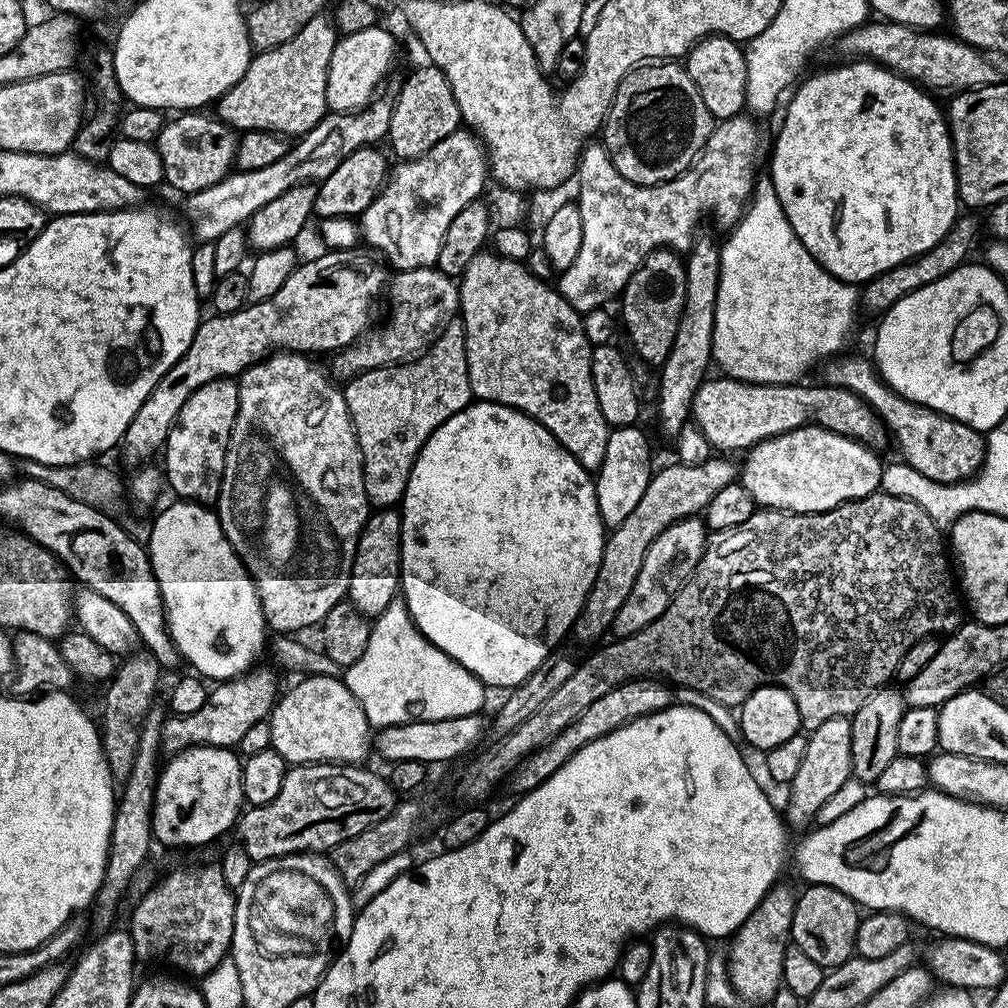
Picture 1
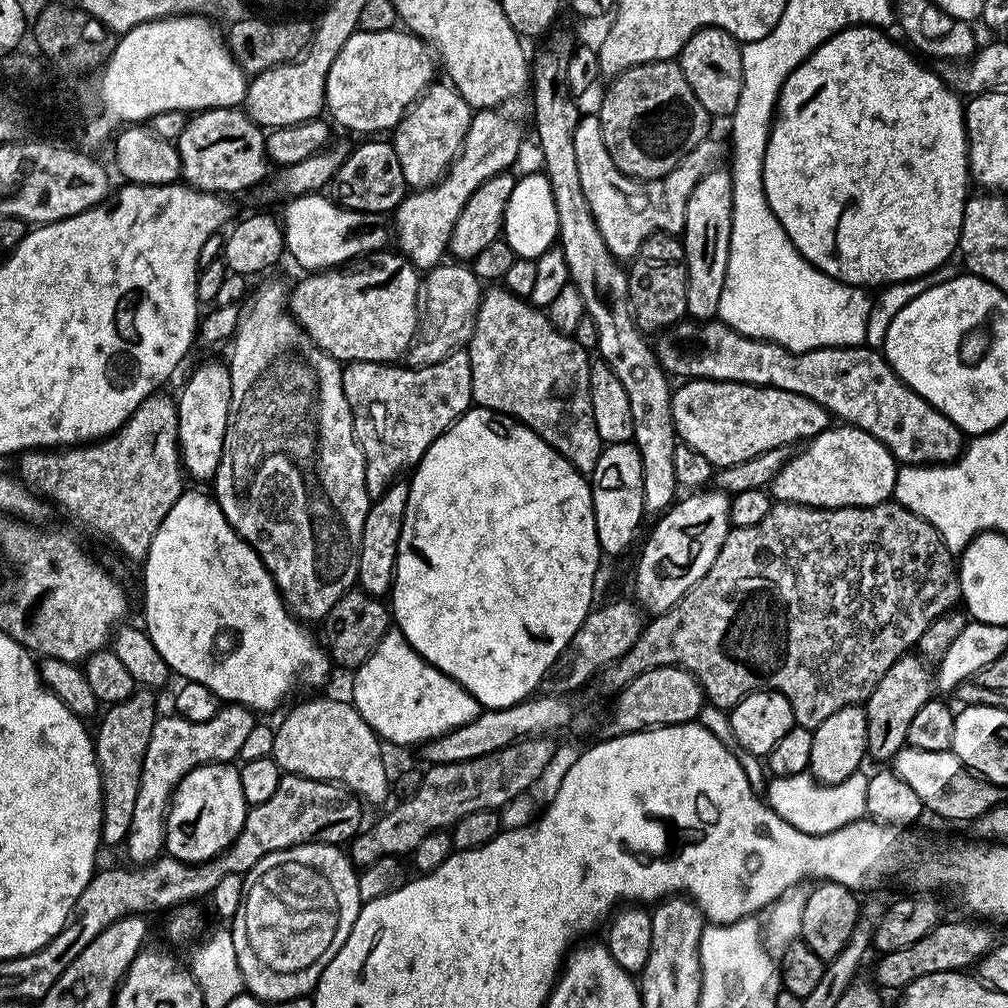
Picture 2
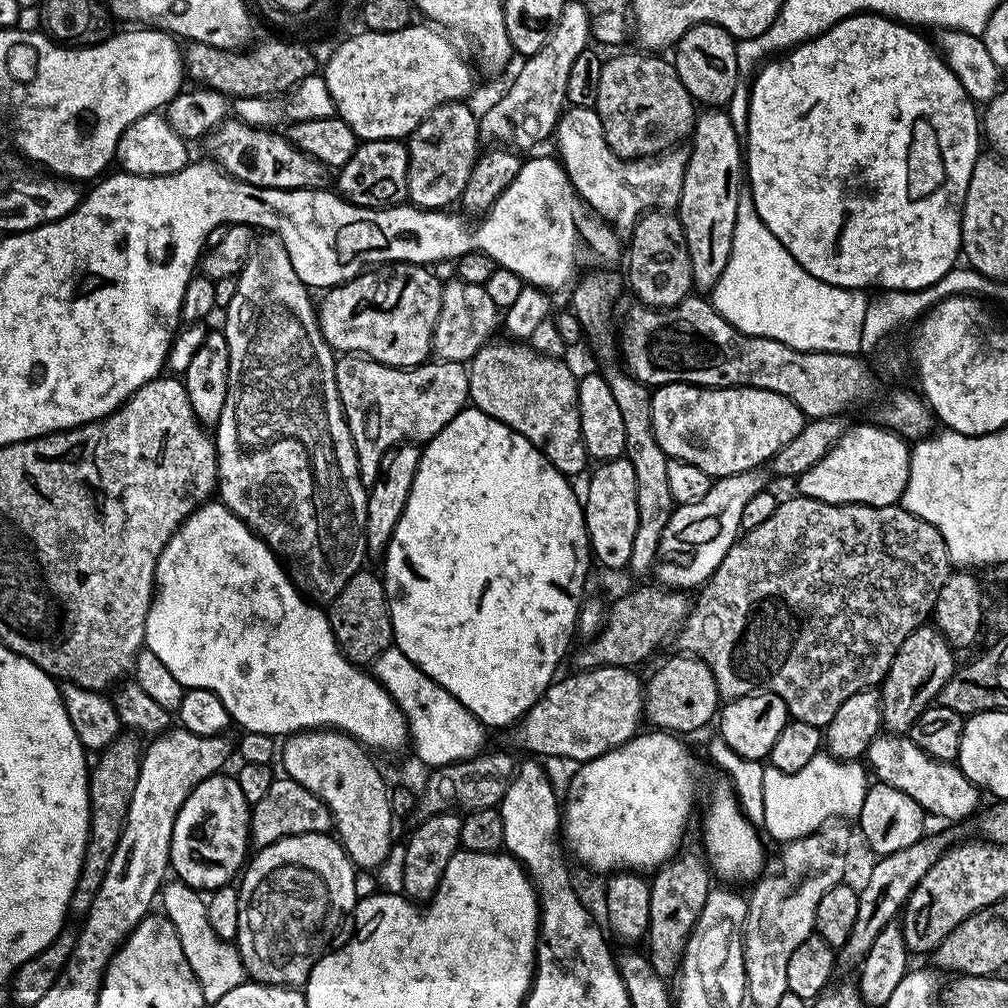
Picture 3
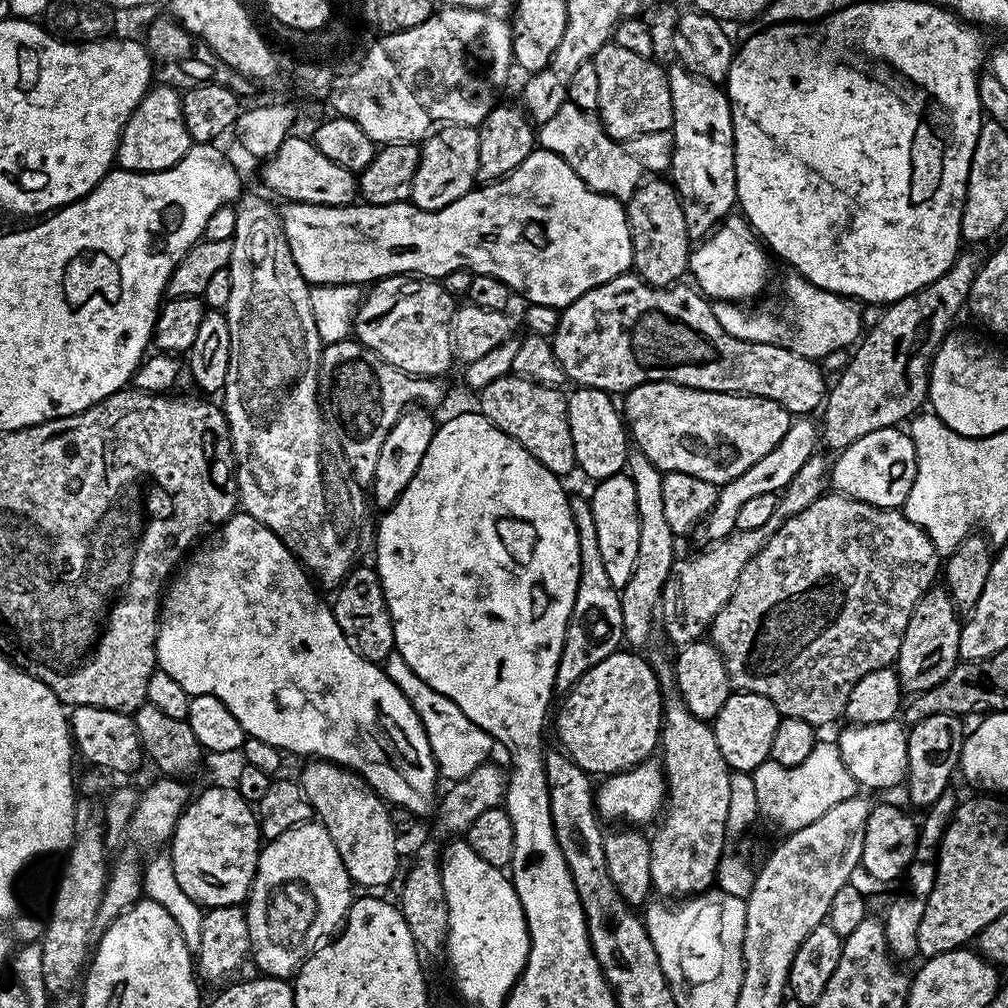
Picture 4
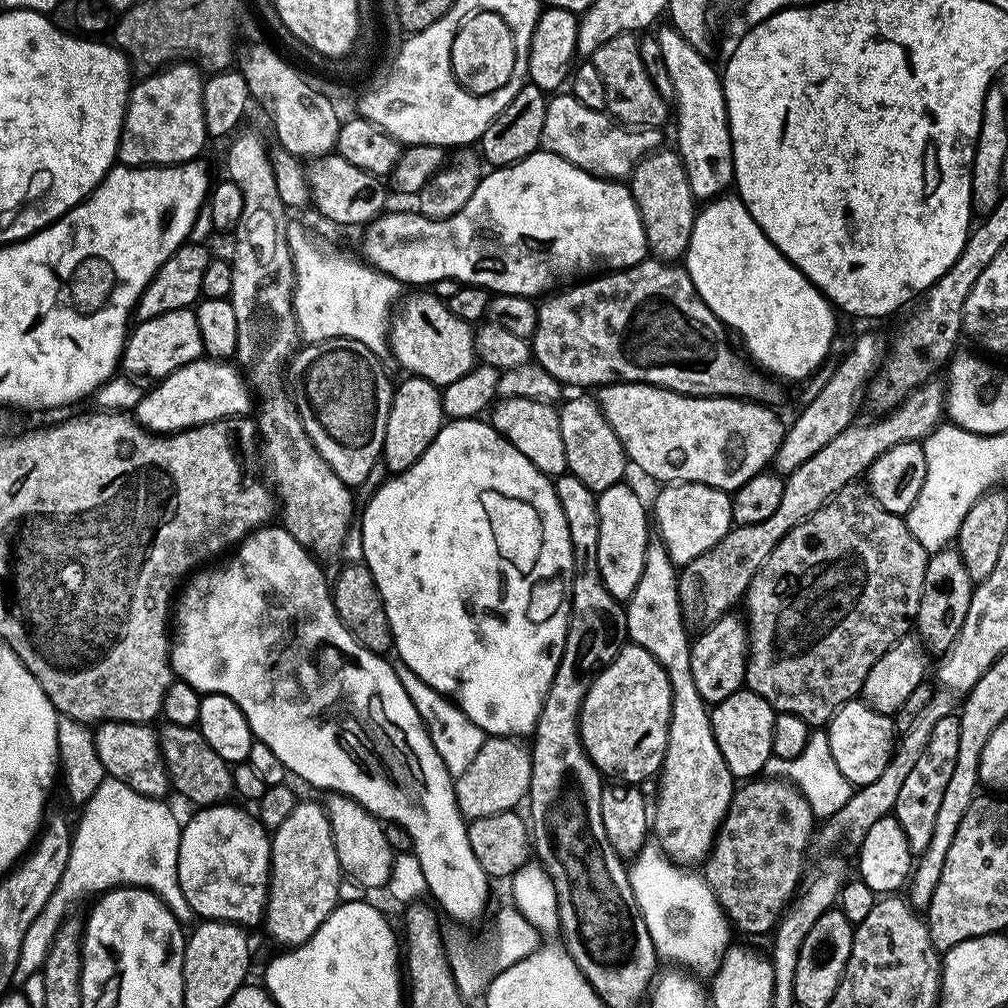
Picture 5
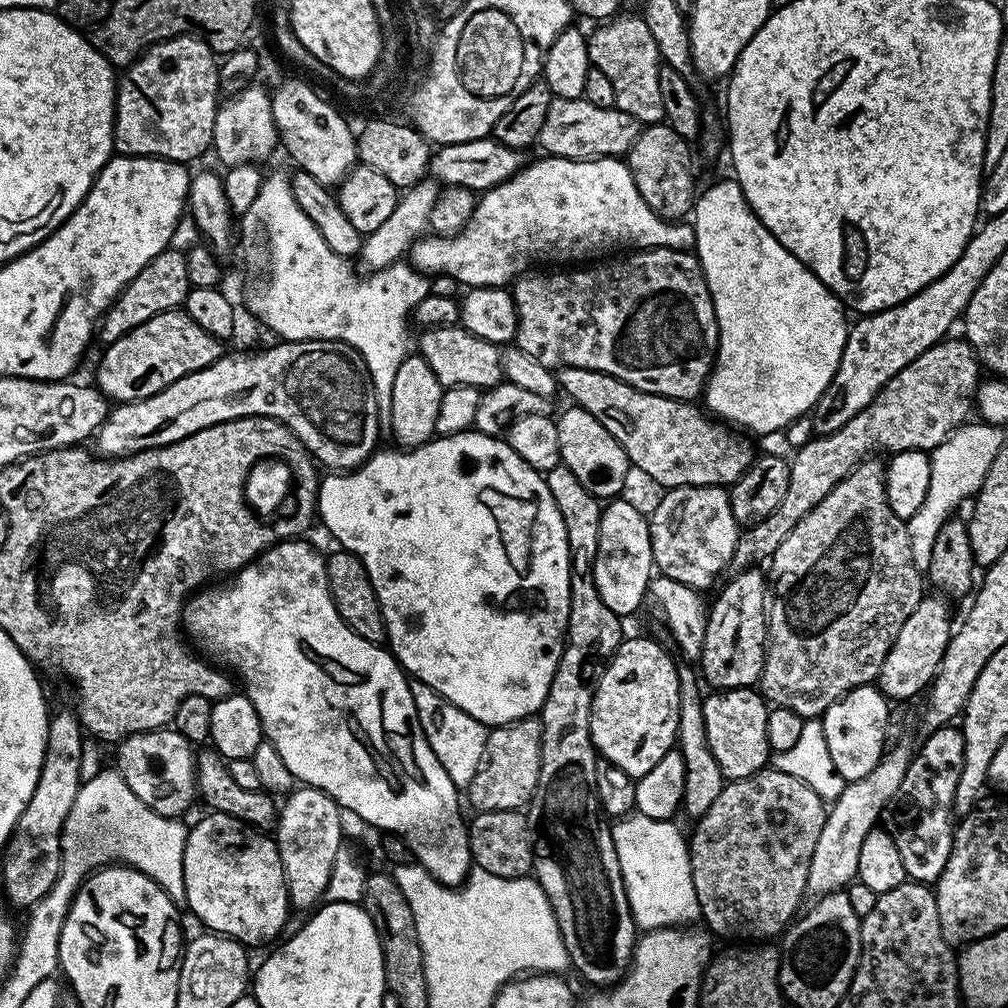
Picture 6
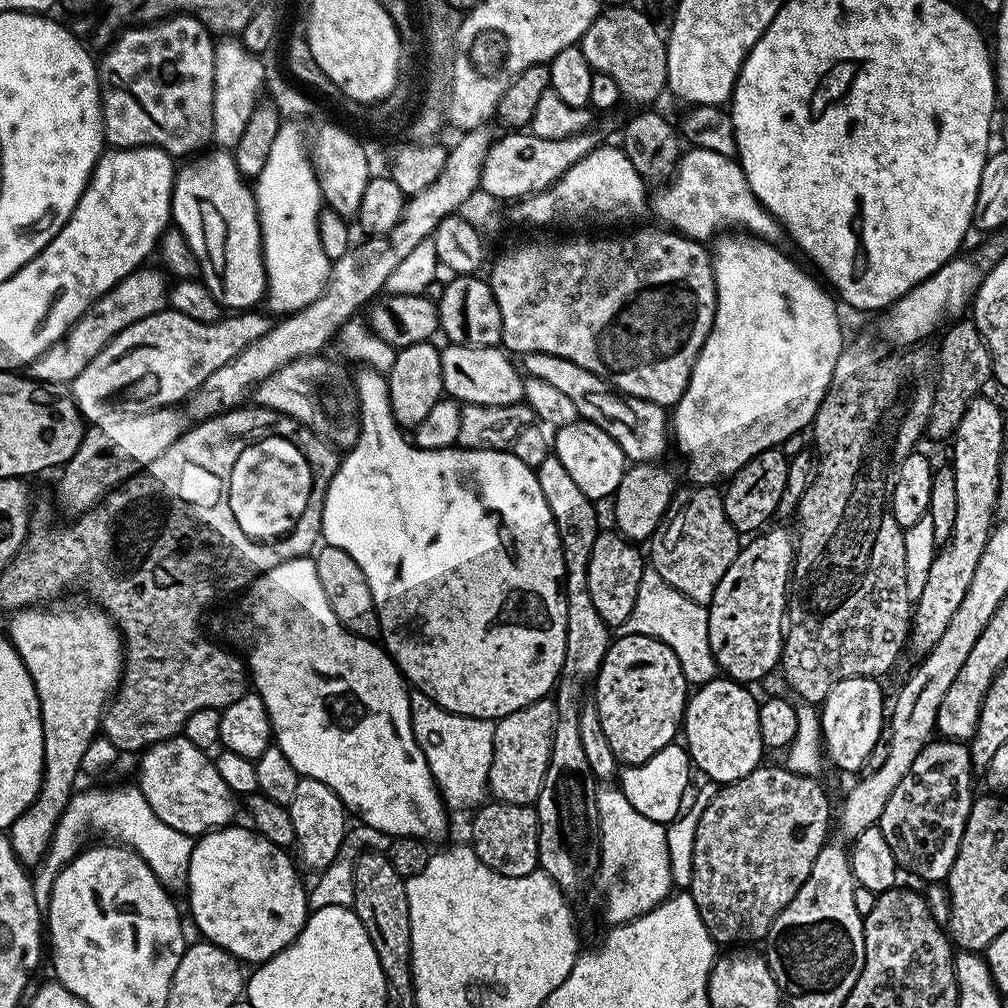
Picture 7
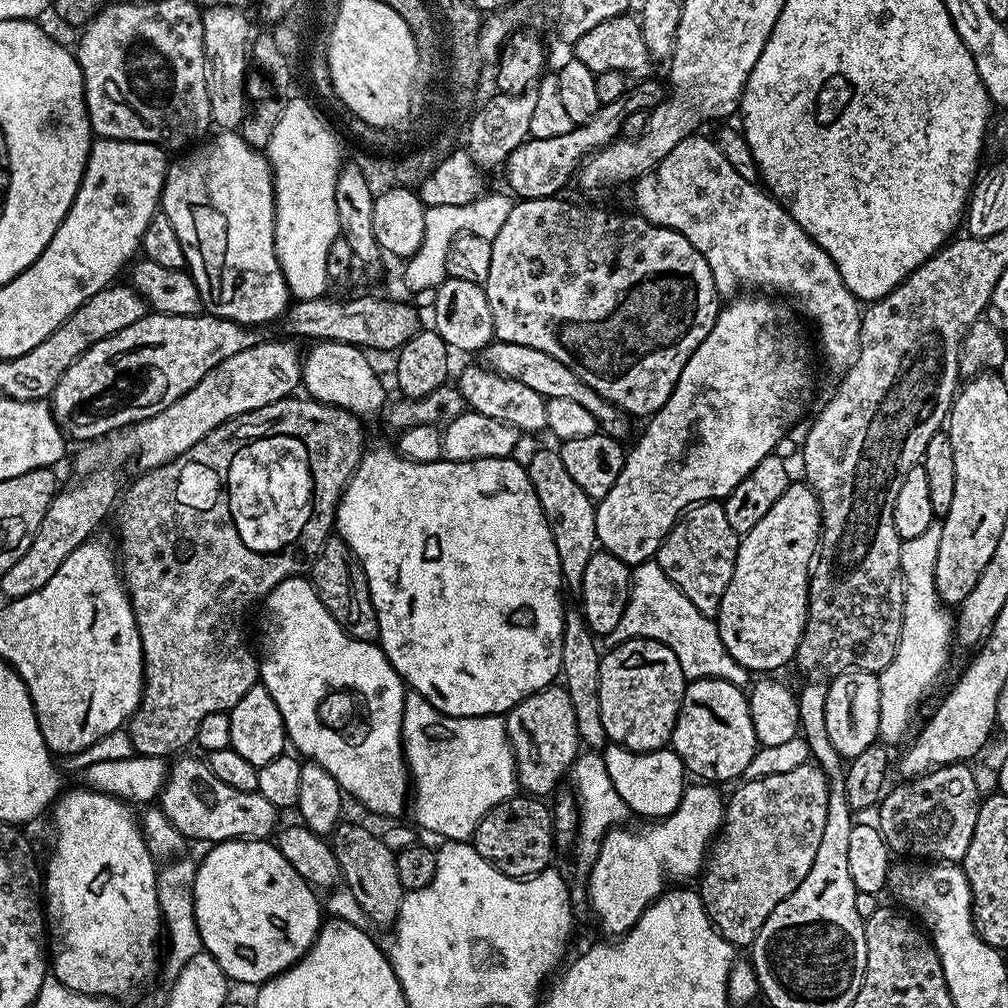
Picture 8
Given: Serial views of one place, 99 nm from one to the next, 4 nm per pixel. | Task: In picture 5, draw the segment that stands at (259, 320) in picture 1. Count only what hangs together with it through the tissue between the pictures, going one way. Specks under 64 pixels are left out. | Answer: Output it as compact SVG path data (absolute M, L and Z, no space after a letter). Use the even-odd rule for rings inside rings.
M431 291L417 292L420 292L417 296L412 296L409 300L407 297L403 301L398 318L391 321L391 355L396 355L396 360L405 368L405 373L426 378L432 384L443 386L458 382L458 378L462 378L478 364L473 325L456 317L447 303Z

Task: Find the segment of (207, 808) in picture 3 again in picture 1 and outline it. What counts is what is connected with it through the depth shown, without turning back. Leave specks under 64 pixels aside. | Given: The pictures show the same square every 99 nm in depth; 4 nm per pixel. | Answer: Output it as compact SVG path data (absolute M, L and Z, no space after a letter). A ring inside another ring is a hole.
M198 744L194 748L185 748L182 752L177 752L171 757L172 760L161 767L158 779L156 782L156 801L152 807L152 834L157 845L165 844L168 848L196 848L199 844L208 844L211 840L219 838L223 832L233 831L234 825L239 821L242 815L242 807L245 803L244 791L242 790L242 760L233 749L230 748L215 748L209 744Z

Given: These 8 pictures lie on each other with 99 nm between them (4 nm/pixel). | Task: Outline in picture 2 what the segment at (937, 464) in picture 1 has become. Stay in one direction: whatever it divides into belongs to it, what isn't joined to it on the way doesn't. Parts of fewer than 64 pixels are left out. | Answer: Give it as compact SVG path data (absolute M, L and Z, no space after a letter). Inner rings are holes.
M719 319L709 320L704 323L700 322L681 322L673 327L665 328L659 333L654 340L654 351L656 360L669 377L676 378L695 378L698 380L725 380L726 382L738 382L739 384L753 384L754 386L762 386L763 388L777 388L778 390L790 390L790 394L802 394L802 398L810 398L814 402L818 402L833 417L836 416L837 421L847 422L853 428L861 428L866 430L874 438L878 438L878 442L882 442L886 446L886 450L890 450L890 454L901 465L918 464L927 466L929 464L950 464L953 460L960 457L960 453L966 447L966 434L958 427L950 418L946 418L946 414L942 414L930 402L926 402L926 398L922 398L910 386L906 386L906 382L902 382L902 378L898 378L898 374L889 366L887 360L879 351L876 352L869 346L857 346L855 348L815 348L809 352L789 352L783 348L781 344L772 344L768 340L756 340L753 336L743 336L741 332L736 332L732 327Z

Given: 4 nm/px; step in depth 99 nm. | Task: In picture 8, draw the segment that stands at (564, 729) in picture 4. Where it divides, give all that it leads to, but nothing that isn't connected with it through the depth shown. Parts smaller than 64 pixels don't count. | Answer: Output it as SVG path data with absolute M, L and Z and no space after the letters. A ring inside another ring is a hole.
M627 640L617 648L607 649L600 658L600 701L602 726L606 726L609 741L634 752L663 749L672 739L672 731L680 713L686 681L682 666L670 646L657 640Z

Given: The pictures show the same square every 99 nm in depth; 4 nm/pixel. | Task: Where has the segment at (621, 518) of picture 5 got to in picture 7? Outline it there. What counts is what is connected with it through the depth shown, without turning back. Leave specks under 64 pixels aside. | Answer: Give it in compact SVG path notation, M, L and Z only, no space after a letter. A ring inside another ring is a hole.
M601 530L594 542L594 550L590 550L590 566L588 567L588 589L590 599L598 614L602 614L602 622L610 626L623 626L626 618L630 618L630 610L634 610L634 598L638 598L638 582L642 582L642 574L646 560L640 557L635 543L625 540L619 531Z

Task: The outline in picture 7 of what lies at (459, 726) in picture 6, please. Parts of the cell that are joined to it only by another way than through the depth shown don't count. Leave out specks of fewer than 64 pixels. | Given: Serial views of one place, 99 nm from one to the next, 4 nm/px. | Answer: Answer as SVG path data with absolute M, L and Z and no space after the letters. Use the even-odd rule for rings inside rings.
M413 691L408 697L414 738L426 756L430 774L434 778L445 805L452 808L475 809L483 805L488 792L490 762L494 758L495 723L473 716L459 716L438 706L426 694Z

